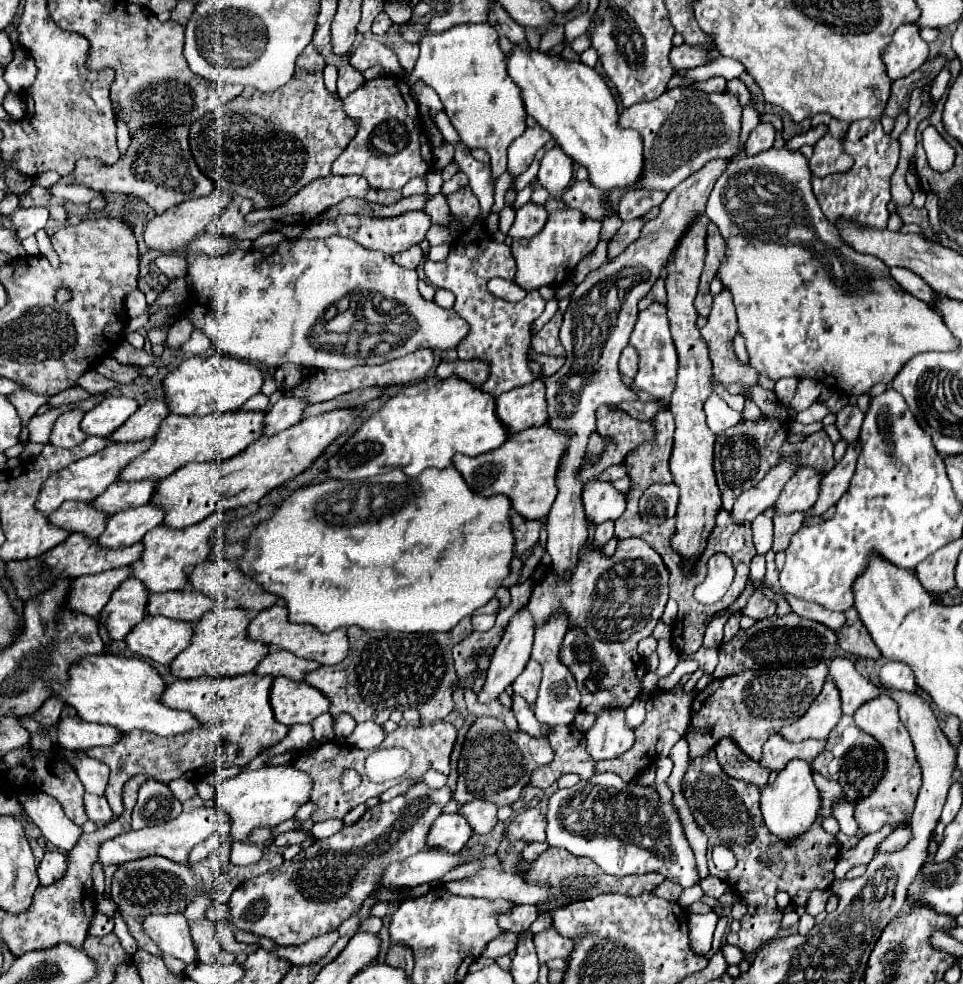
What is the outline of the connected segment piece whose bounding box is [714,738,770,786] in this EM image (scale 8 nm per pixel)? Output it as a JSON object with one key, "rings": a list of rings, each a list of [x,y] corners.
{"rings":[[[722,738],[714,750],[720,766],[726,770],[728,776],[746,780],[756,786],[764,786],[768,782],[770,770],[764,770],[760,762],[752,762],[752,758],[746,758],[746,754],[730,738]]]}

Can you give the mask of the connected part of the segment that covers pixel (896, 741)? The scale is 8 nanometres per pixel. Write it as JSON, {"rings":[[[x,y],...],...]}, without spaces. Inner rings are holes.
{"rings":[[[880,694],[878,698],[866,702],[854,714],[854,722],[864,732],[872,734],[880,742],[884,756],[886,756],[886,770],[884,770],[884,776],[878,782],[876,790],[872,790],[872,794],[868,794],[868,796],[860,798],[860,802],[856,802],[854,818],[858,822],[858,828],[868,836],[868,834],[882,830],[884,826],[906,826],[912,816],[922,778],[920,778],[920,766],[914,756],[914,746],[912,746],[910,734],[908,734],[906,726],[900,722],[898,706],[896,706],[896,702],[892,702],[892,698],[888,694]]]}

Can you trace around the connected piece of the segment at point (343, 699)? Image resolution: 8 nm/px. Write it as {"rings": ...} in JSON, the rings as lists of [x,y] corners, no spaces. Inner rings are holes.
{"rings":[[[464,618],[456,628],[442,634],[374,632],[350,626],[350,652],[346,660],[336,666],[320,666],[304,680],[330,698],[332,716],[350,714],[358,724],[366,720],[384,724],[394,710],[404,712],[408,708],[418,710],[424,722],[442,720],[454,708],[450,692],[450,682],[456,680],[452,648],[468,638],[468,634],[472,634],[470,618]]]}

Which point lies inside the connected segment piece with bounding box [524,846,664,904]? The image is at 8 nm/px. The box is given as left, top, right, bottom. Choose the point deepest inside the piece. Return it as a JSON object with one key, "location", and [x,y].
{"location":[572,878]}

